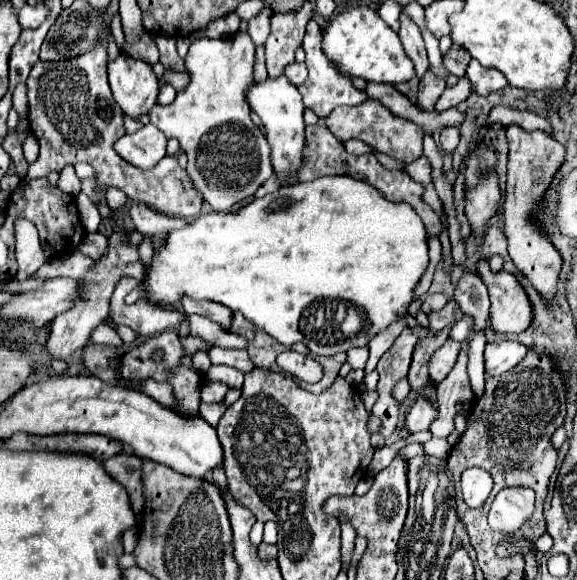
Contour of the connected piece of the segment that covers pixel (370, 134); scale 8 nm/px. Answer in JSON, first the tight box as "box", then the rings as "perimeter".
{"box":[326,100,424,164],"perimeter":[[[366,100],[360,106],[338,106],[338,108],[334,108],[330,112],[330,116],[326,118],[326,128],[332,134],[336,134],[336,138],[340,142],[346,142],[350,138],[358,138],[358,140],[366,142],[368,146],[372,146],[374,150],[384,152],[396,160],[406,162],[406,164],[410,164],[422,156],[422,138],[424,138],[422,128],[410,120],[394,116],[378,100]]]}

